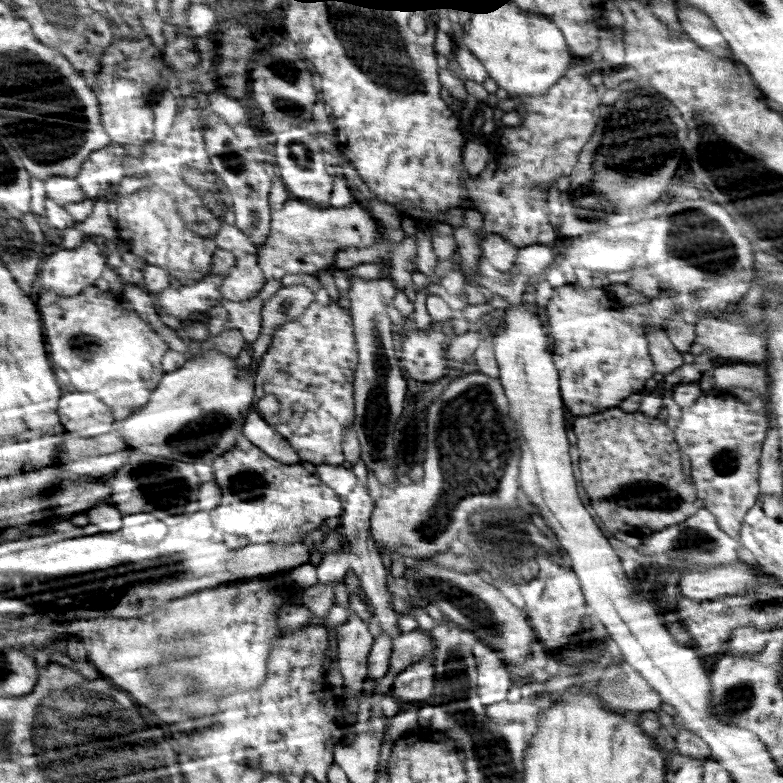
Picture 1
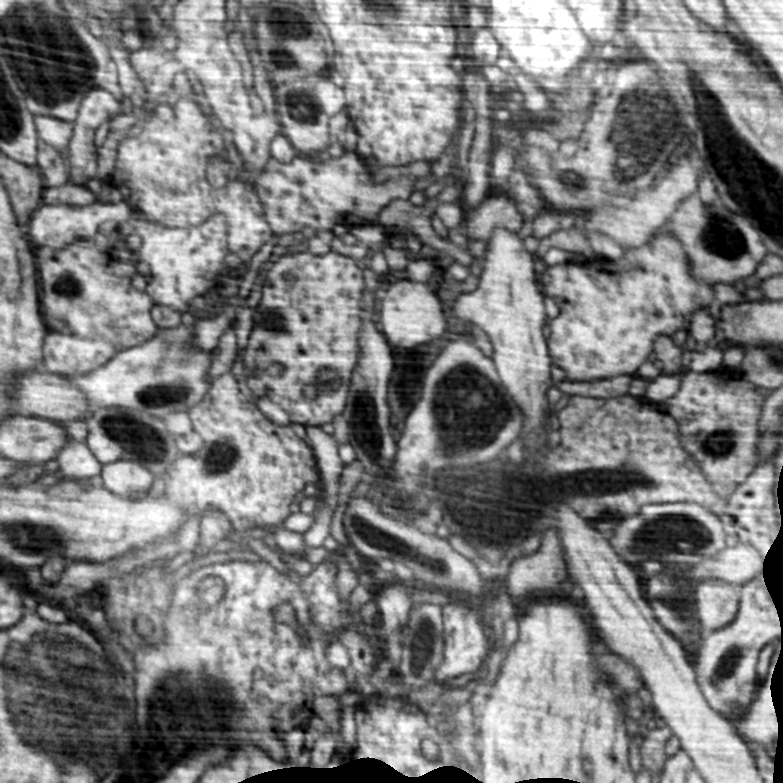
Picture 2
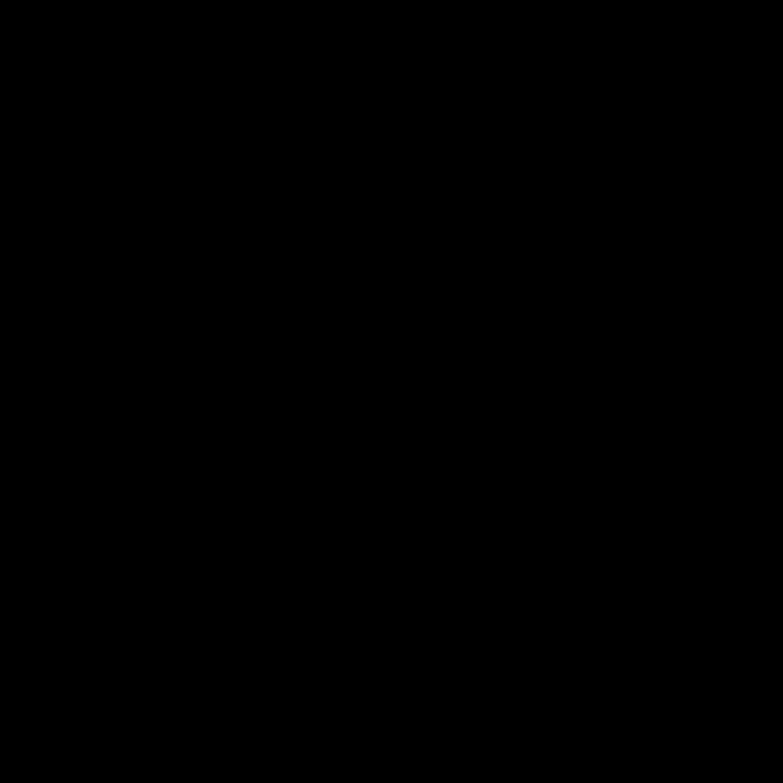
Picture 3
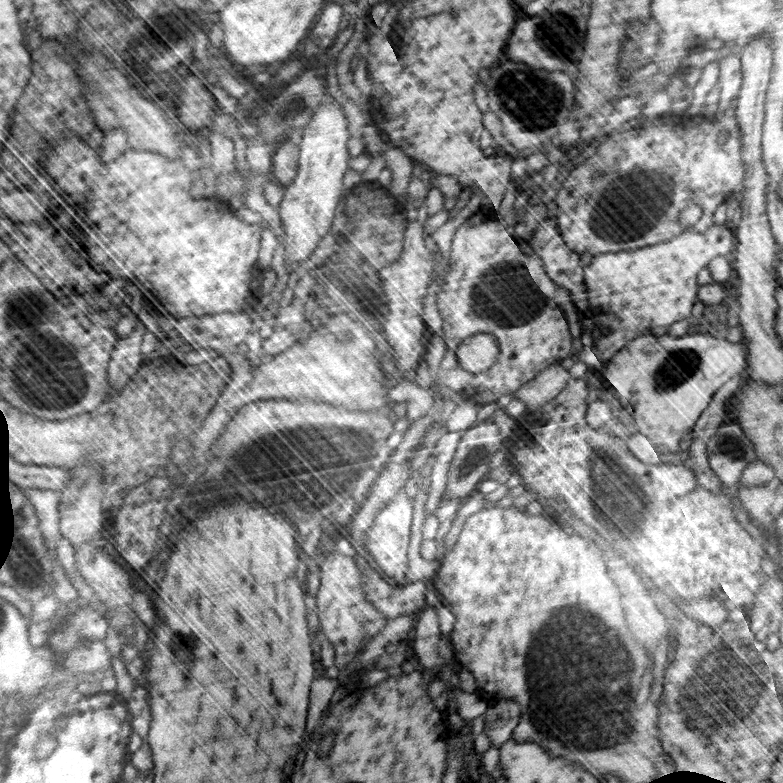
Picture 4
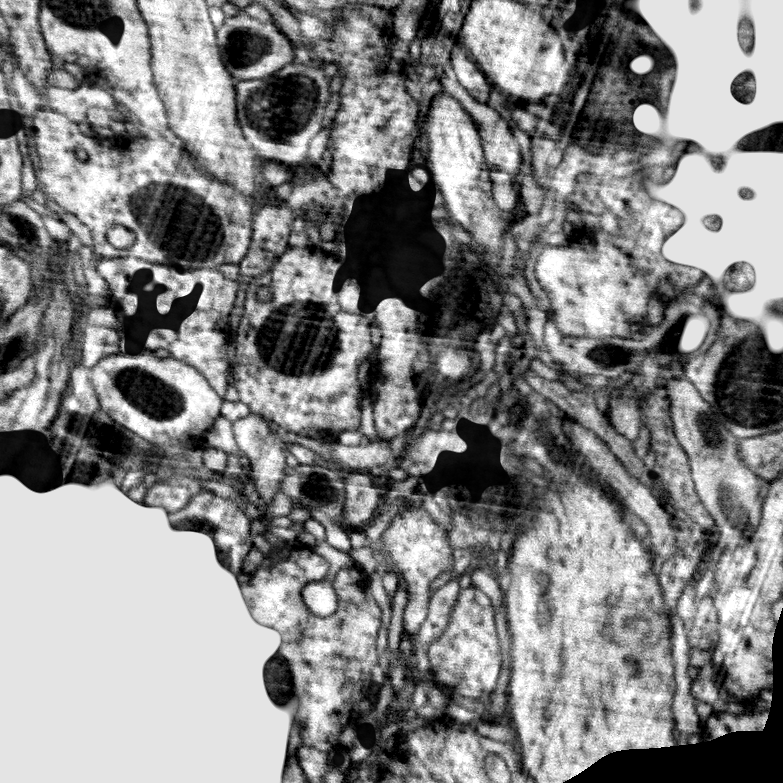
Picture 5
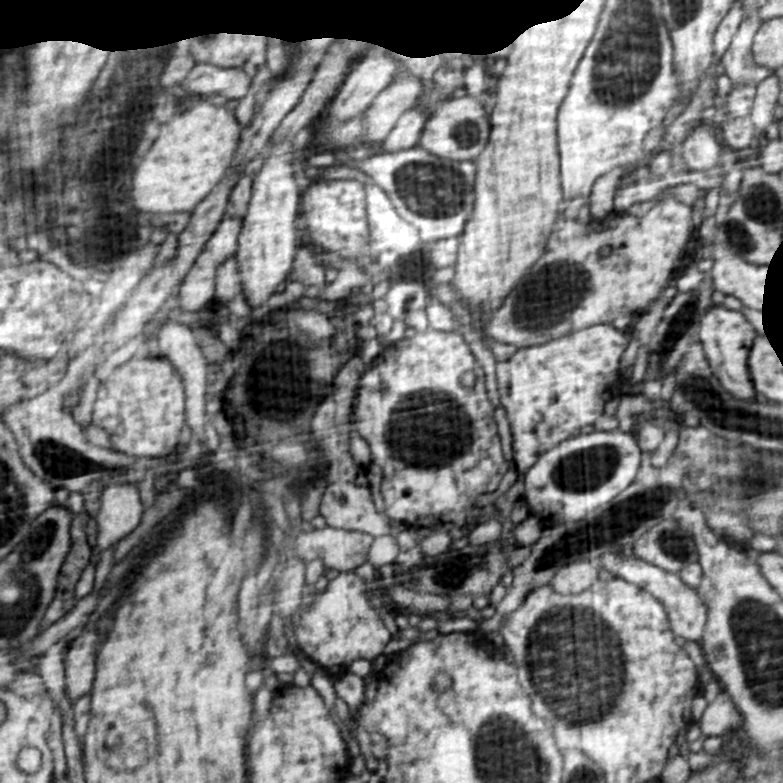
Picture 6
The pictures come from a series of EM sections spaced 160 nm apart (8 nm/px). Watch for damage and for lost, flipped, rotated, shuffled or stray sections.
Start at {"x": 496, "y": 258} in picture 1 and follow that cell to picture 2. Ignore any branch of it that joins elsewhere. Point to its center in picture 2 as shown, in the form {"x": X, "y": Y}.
{"x": 500, "y": 212}

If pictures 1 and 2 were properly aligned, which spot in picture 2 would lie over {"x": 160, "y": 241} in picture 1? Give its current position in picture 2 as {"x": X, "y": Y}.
{"x": 160, "y": 192}

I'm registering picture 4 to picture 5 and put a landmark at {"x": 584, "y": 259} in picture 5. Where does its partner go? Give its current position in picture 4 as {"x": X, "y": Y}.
{"x": 209, "y": 232}

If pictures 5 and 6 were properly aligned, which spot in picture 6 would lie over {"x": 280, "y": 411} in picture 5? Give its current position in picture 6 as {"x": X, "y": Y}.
{"x": 463, "y": 496}

